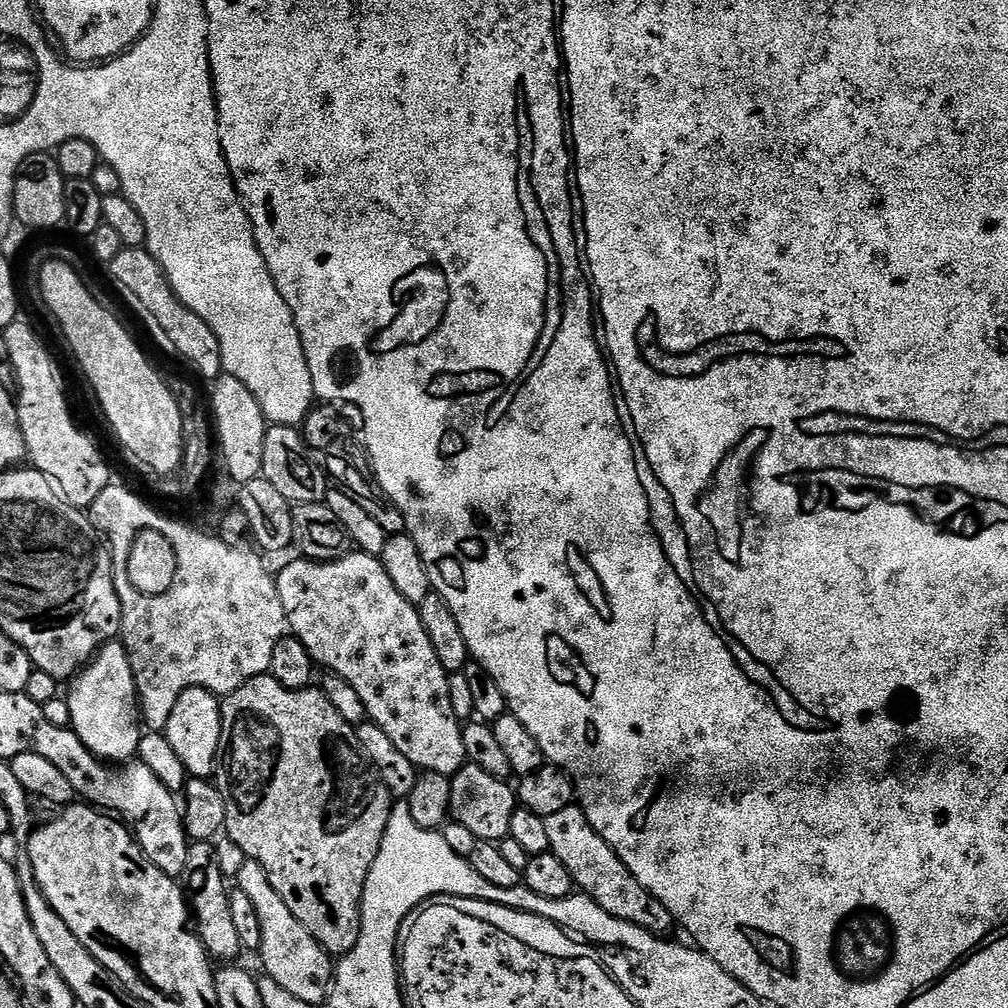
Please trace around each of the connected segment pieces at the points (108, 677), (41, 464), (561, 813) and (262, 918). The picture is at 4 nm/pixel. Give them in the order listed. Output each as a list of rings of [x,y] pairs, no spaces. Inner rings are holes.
[[[113,642],[104,645],[90,663],[71,681],[72,689],[66,693],[70,706],[72,731],[82,738],[82,742],[94,755],[105,762],[128,762],[140,751],[140,737],[142,735],[142,713],[138,707],[136,695],[136,673],[132,670],[132,663],[128,651],[123,643]]]
[[[17,318],[2,333],[16,372],[16,413],[22,438],[26,438],[27,459],[31,467],[47,476],[72,507],[91,509],[98,494],[102,494],[102,490],[106,490],[110,483],[108,464],[96,449],[95,442],[76,425],[68,409],[68,396],[64,393],[64,376],[51,350],[40,341],[39,334],[24,318]]]
[[[573,806],[566,810],[558,810],[558,814],[543,817],[546,833],[549,839],[550,850],[560,859],[566,870],[570,870],[573,885],[583,895],[589,896],[606,914],[614,914],[614,918],[622,918],[622,922],[630,922],[642,930],[652,932],[661,938],[669,935],[668,931],[674,928],[674,921],[670,910],[630,874],[630,870],[618,858],[618,854],[602,837],[590,826],[584,809]]]
[[[245,859],[238,877],[238,887],[250,897],[254,910],[258,910],[258,923],[262,926],[262,942],[258,959],[264,963],[263,975],[278,982],[286,994],[294,994],[305,1006],[323,1005],[334,983],[334,960],[328,951],[313,938],[310,930],[290,914],[286,902],[278,898],[278,890],[270,886],[266,870],[258,862]]]

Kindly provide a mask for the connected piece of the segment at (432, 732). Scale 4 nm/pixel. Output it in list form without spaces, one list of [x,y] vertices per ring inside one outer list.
[[[363,550],[349,551],[337,560],[295,559],[274,576],[291,635],[306,646],[321,669],[328,668],[324,670],[331,675],[346,678],[358,690],[358,698],[362,698],[368,711],[367,719],[384,731],[415,768],[455,776],[466,763],[462,724],[450,702],[450,673],[438,662],[434,646],[430,646],[417,605],[398,594],[379,558]]]

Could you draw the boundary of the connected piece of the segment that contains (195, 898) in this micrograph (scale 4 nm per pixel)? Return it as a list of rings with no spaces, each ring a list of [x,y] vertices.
[[[206,840],[189,843],[188,853],[186,854],[186,866],[178,880],[185,893],[190,897],[190,912],[194,917],[194,931],[199,936],[200,941],[204,943],[204,951],[216,962],[235,961],[237,959],[235,956],[241,955],[242,949],[238,942],[238,933],[234,926],[232,915],[230,914],[230,902],[228,901],[230,888],[229,885],[224,885],[227,884],[226,877],[224,877],[222,870],[218,866],[215,843]]]

